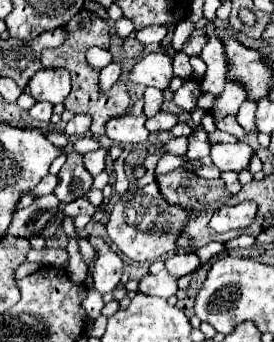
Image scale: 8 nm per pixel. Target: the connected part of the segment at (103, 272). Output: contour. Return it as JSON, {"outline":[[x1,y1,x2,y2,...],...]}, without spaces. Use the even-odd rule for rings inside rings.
{"outline":[[90,237,88,239,92,243,92,247,98,251,96,261,94,261,94,287,100,293,108,293,112,291,122,277,122,259,116,251,112,251,112,247,100,239,100,237]]}

